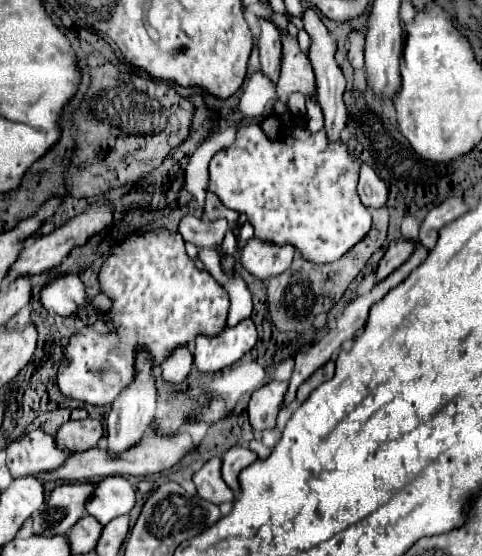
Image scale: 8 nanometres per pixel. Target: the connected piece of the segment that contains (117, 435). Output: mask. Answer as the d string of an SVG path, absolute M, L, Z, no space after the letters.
M139 350L135 362L137 378L131 386L127 386L119 398L113 402L113 410L107 418L107 452L119 454L127 452L131 444L139 444L139 440L151 432L151 424L155 420L155 376L151 376L151 362L145 352Z

